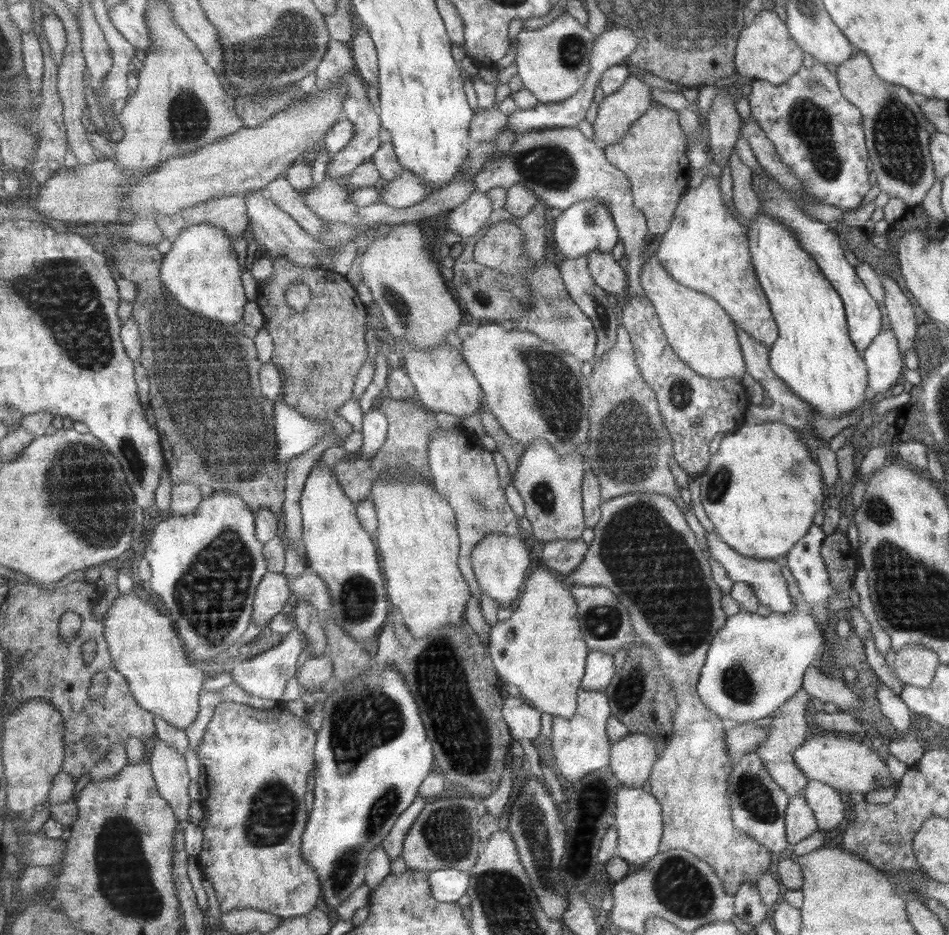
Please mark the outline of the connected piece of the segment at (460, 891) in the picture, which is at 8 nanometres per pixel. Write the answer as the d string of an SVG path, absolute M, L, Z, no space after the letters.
M448 869L434 871L431 884L435 897L444 902L458 902L471 890L471 872Z

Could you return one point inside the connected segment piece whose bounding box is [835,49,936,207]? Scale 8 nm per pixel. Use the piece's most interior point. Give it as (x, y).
(896, 139)

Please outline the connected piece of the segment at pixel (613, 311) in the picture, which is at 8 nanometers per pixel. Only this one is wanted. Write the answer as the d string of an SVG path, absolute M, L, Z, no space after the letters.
M589 255L573 259L562 258L560 268L564 272L564 280L566 286L571 291L571 295L582 307L582 310L586 311L586 314L595 322L596 330L598 330L599 334L599 346L596 358L600 359L610 349L614 349L614 346L618 343L618 328L620 328L620 324L623 324L622 310L619 308L619 297L608 292L596 282L590 268Z

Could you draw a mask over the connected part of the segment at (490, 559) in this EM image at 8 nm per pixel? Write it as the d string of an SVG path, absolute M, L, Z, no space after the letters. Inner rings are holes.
M490 533L476 546L473 554L473 565L478 582L484 593L494 598L499 605L510 607L514 600L520 598L522 586L526 585L530 568L532 568L530 549L522 537L504 533Z

